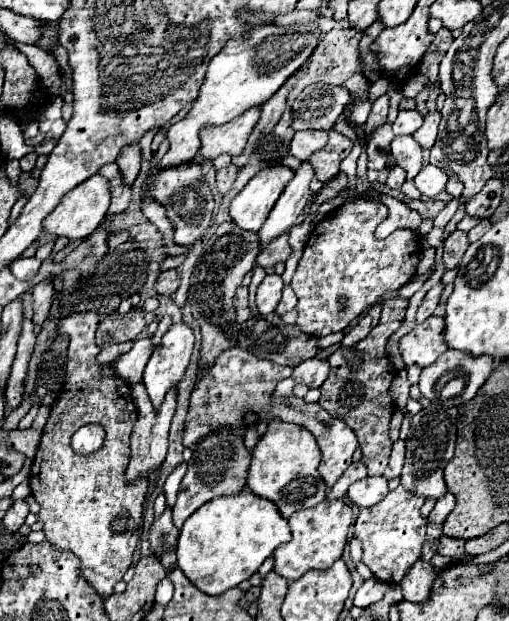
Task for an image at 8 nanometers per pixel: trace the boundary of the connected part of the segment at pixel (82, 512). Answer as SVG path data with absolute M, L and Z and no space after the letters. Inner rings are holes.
M96 312L70 314L56 322L58 336L70 338L68 372L32 462L30 488L40 504L38 522L42 522L46 540L58 550L74 552L80 560L80 576L106 600L132 564L148 478L140 478L134 484L126 484L124 480L124 470L130 462L130 432L136 422L136 406L130 386L112 372L112 364L100 366L96 362L96 354L100 352L94 342L96 326ZM88 422L102 424L106 438L100 452L82 458L72 452L70 438Z

